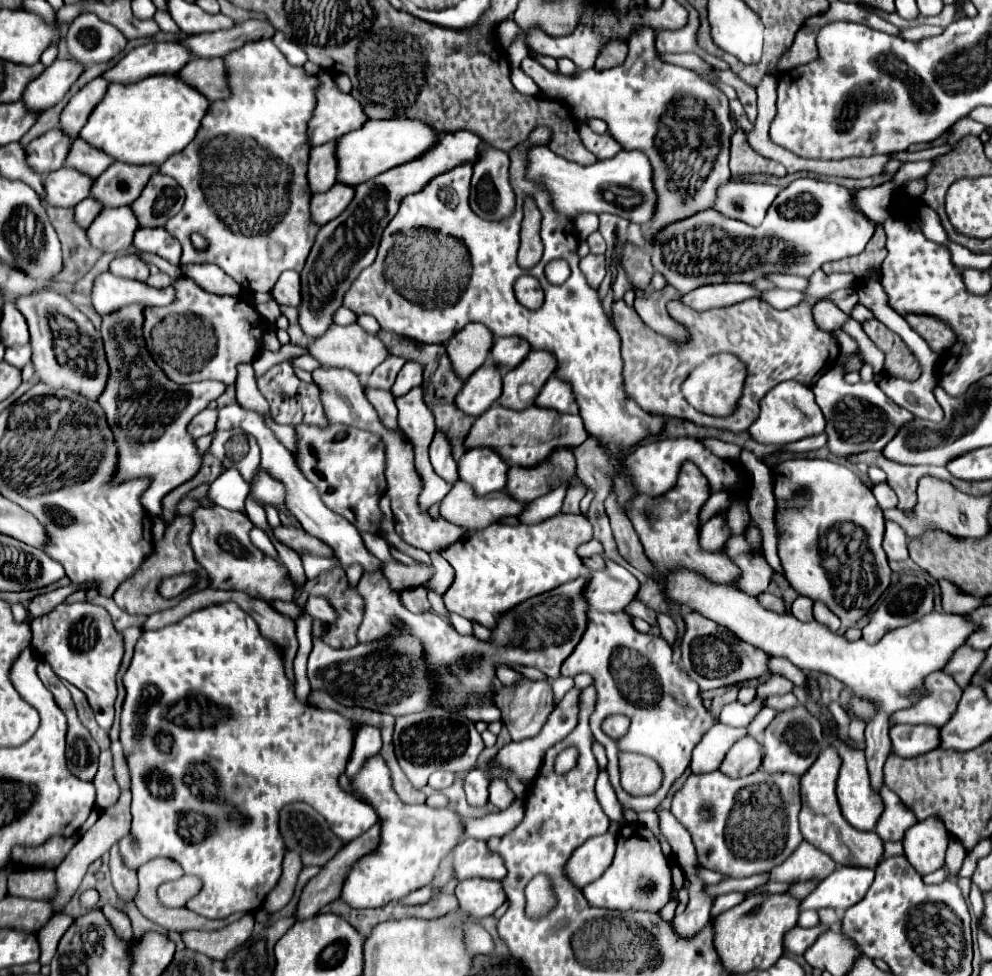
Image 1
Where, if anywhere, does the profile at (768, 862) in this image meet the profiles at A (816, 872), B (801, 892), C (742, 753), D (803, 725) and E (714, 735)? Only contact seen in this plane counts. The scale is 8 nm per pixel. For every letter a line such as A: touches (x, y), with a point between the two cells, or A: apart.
A: touches (787, 858)
B: apart
C: touches (737, 777)
D: touches (779, 771)
E: touches (705, 772)

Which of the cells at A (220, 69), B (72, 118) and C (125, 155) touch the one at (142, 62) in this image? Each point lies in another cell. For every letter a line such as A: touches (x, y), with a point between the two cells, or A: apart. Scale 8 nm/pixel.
A: touches (183, 66)
B: touches (106, 79)
C: touches (144, 77)

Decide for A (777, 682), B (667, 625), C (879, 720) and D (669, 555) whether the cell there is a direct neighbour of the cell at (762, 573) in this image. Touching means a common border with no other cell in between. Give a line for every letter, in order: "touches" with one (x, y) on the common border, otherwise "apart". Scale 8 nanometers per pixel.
A: apart
B: apart
C: touches (744, 591)
D: touches (734, 562)

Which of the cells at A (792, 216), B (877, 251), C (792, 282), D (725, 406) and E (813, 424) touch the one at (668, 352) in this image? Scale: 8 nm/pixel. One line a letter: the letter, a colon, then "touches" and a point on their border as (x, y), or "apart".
A: touches (814, 273)
B: touches (841, 272)
C: touches (806, 286)
D: touches (740, 393)
E: touches (771, 389)

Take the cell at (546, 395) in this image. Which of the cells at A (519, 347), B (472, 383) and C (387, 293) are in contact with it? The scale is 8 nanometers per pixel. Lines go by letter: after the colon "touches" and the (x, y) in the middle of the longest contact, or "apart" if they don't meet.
A: apart
B: apart
C: touches (571, 389)

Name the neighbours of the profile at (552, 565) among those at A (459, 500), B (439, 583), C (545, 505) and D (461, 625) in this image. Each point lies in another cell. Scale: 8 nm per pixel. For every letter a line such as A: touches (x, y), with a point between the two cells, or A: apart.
A: touches (484, 527)
B: touches (451, 567)
C: touches (540, 521)
D: touches (462, 616)

